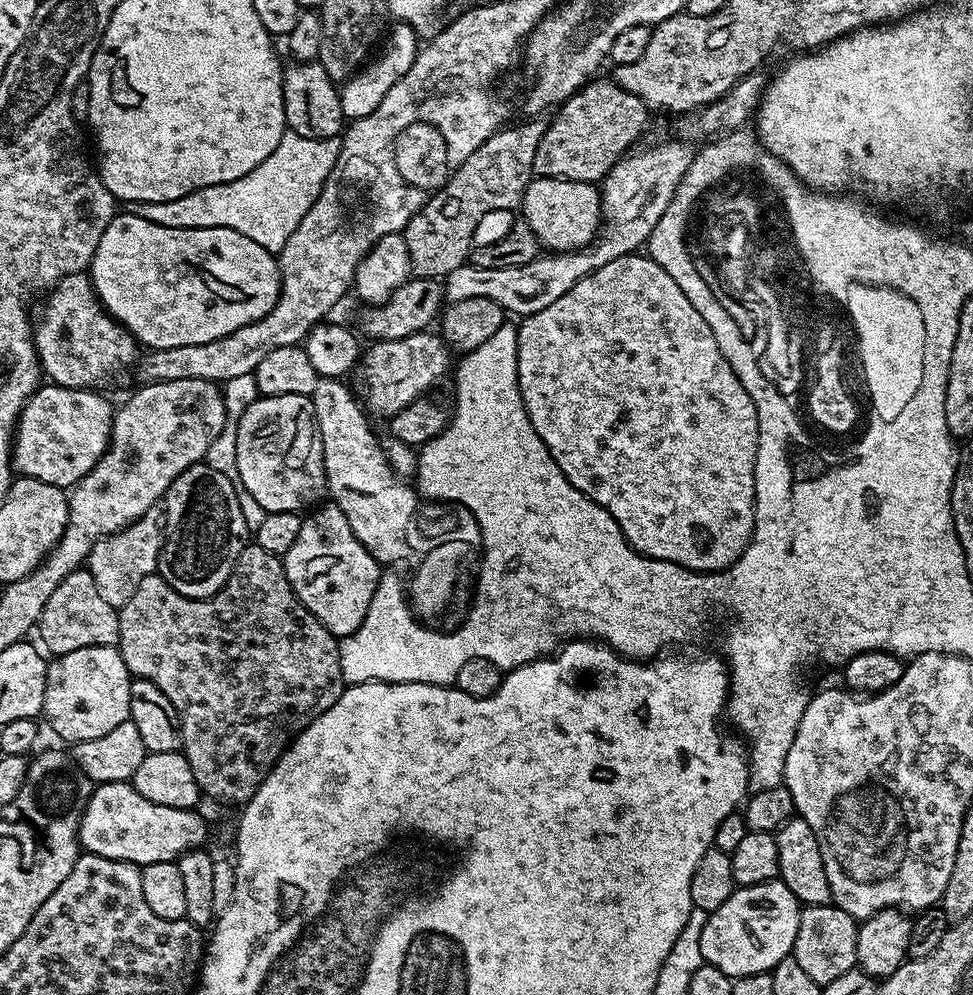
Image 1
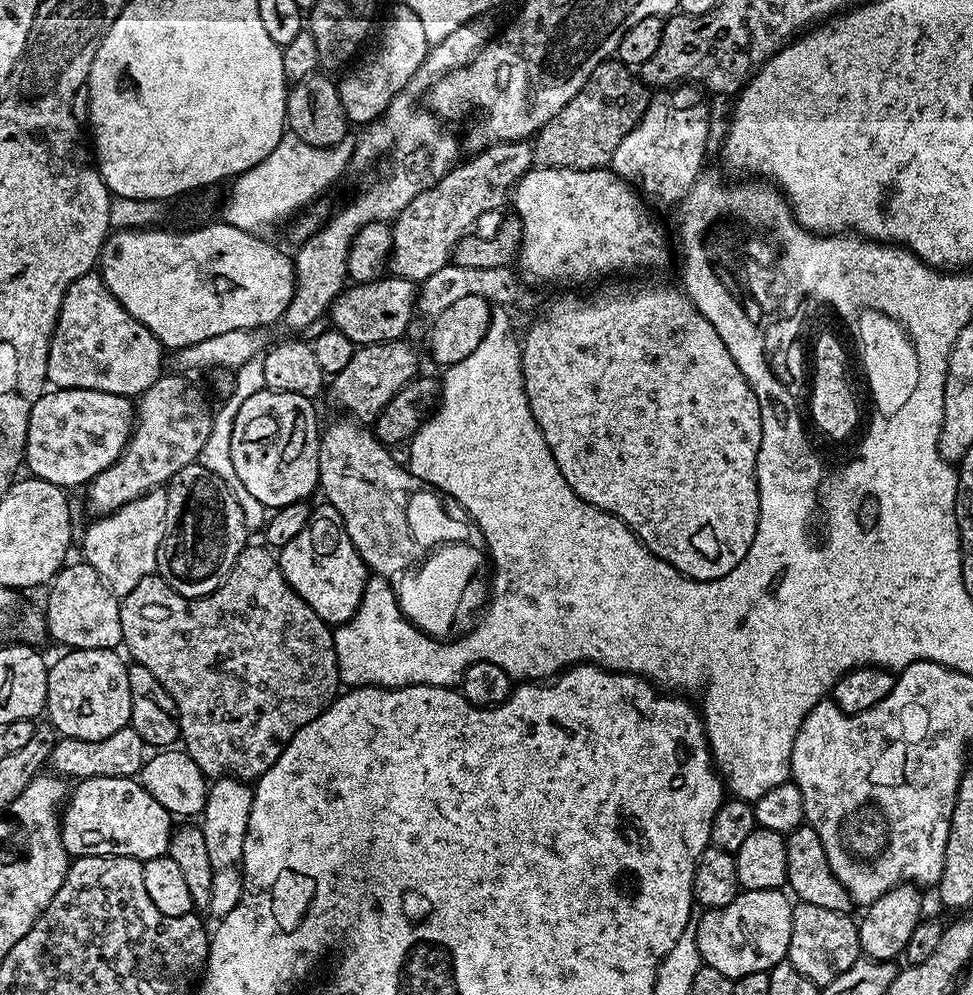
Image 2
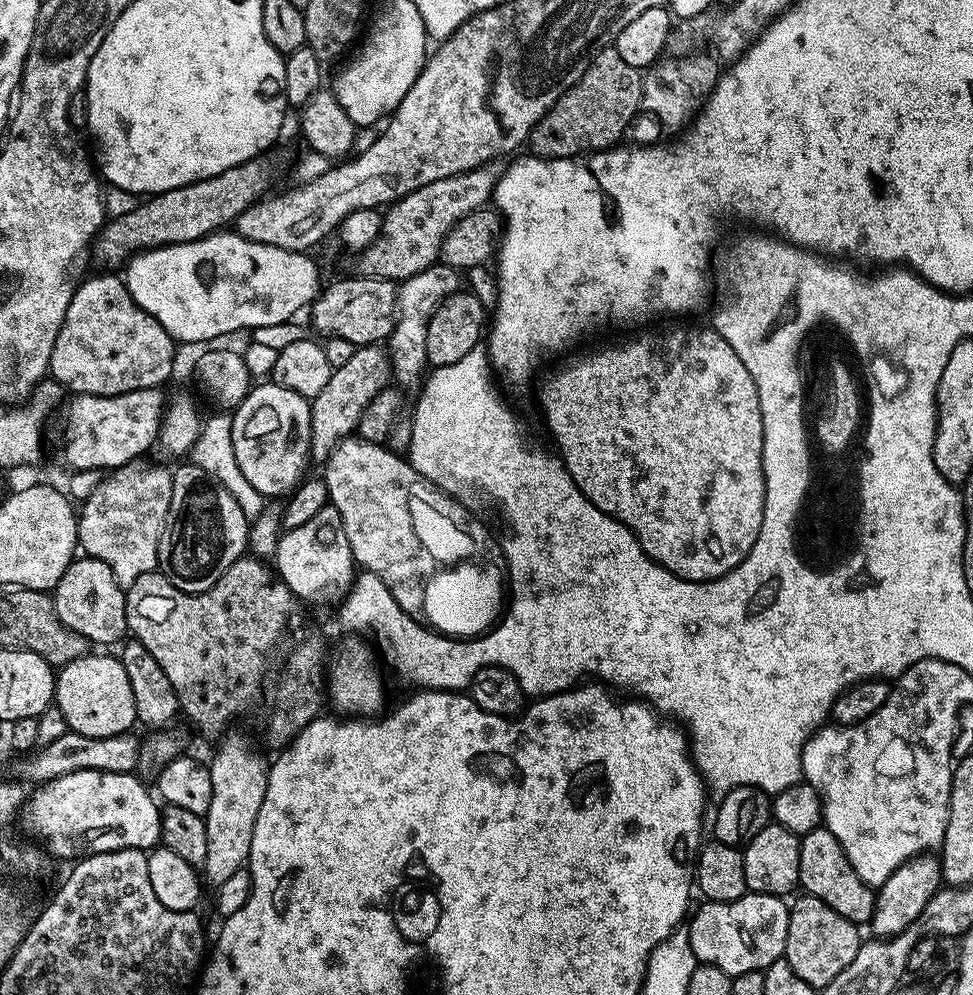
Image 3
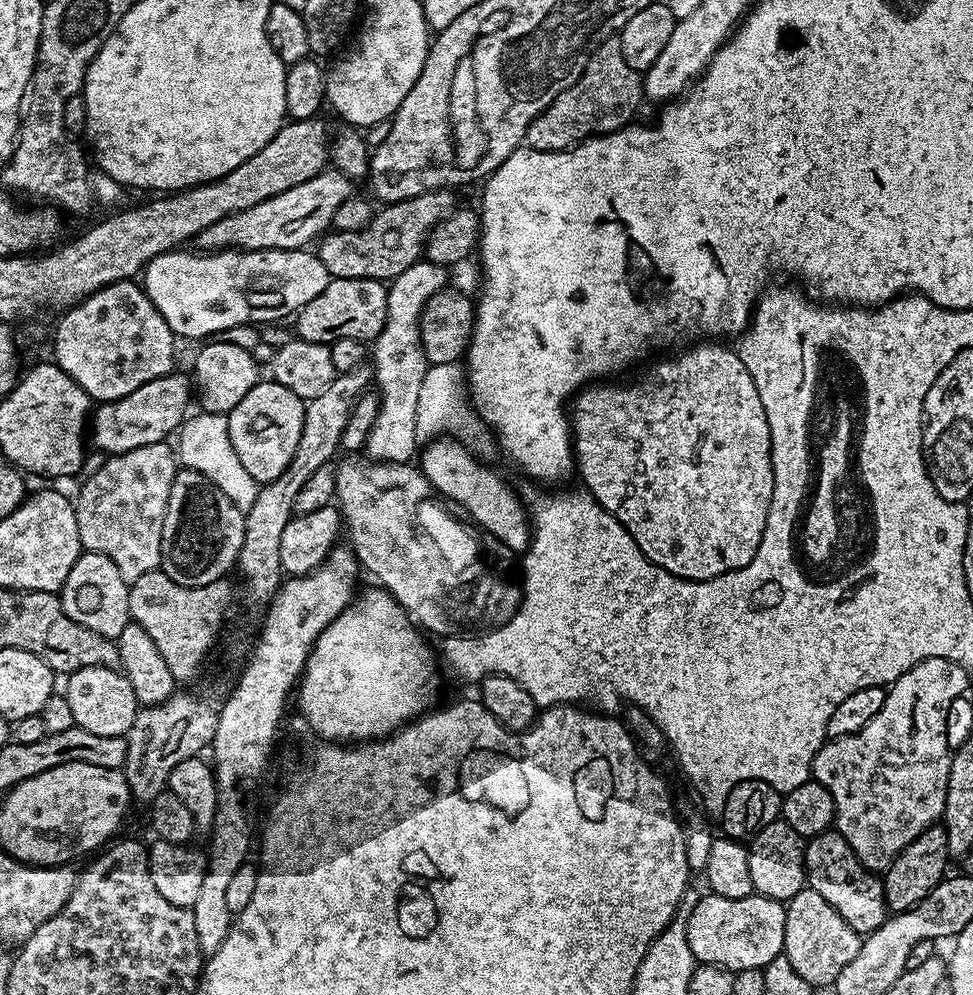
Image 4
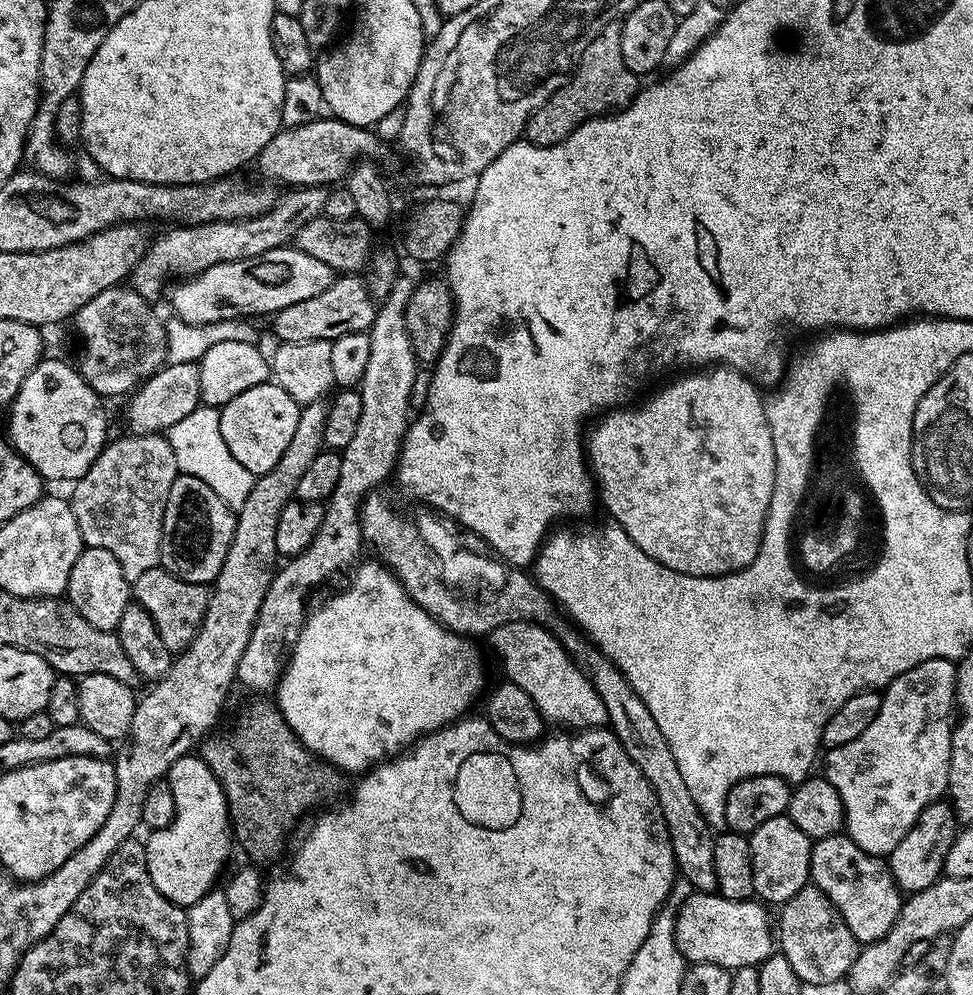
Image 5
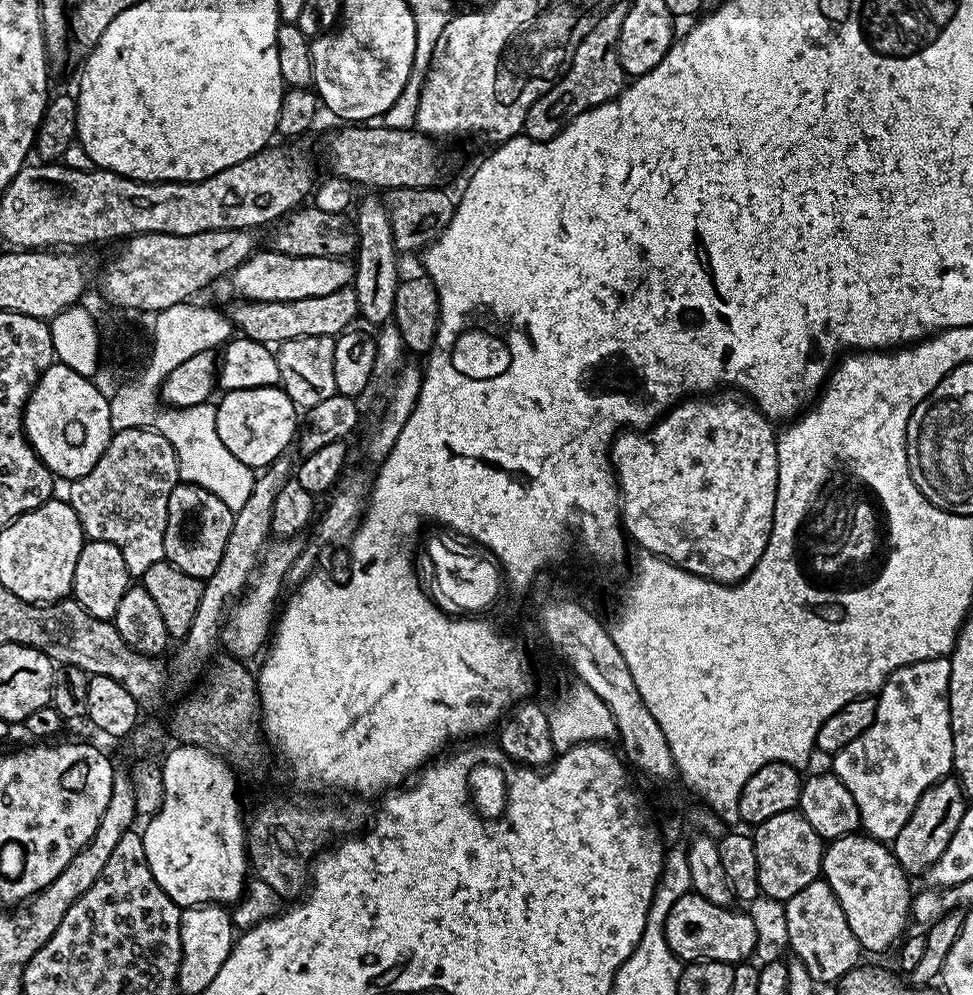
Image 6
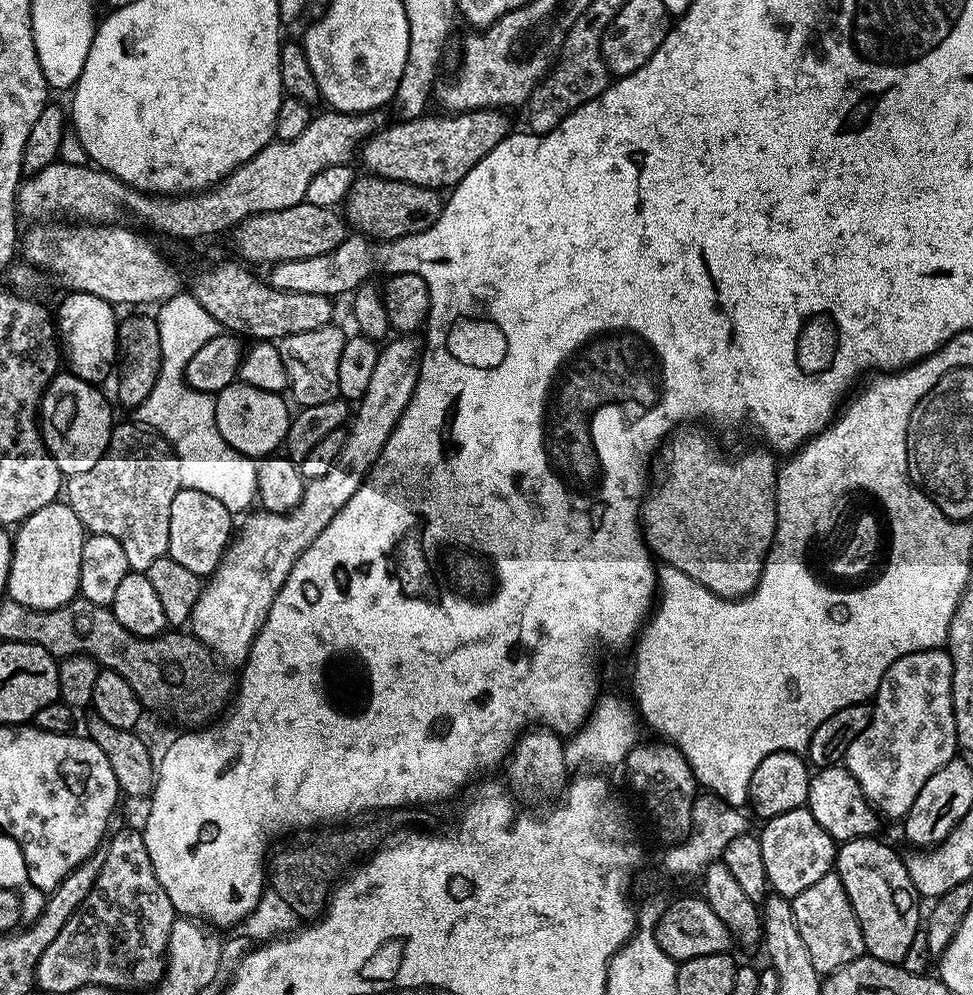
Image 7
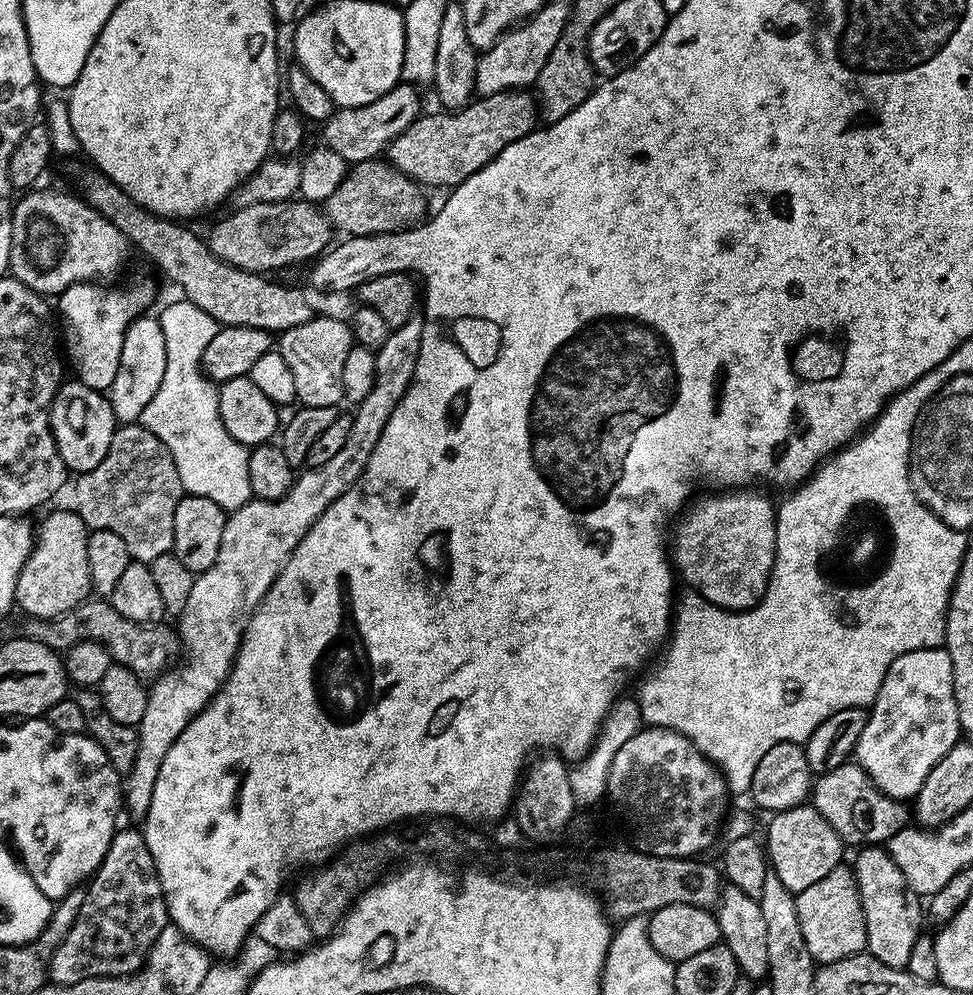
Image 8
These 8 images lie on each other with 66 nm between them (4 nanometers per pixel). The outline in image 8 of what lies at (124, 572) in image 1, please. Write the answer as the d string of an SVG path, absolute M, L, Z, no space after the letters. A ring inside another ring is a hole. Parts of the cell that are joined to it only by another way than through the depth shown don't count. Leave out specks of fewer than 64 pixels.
M139 422L120 424L116 429L114 438L110 442L110 450L106 454L106 458L102 458L102 462L98 462L98 466L94 466L94 470L79 473L79 475L75 477L75 480L76 504L74 504L74 510L84 519L84 523L88 525L89 529L110 530L114 534L118 534L118 538L122 538L122 542L126 542L126 550L128 551L129 557L136 562L150 562L162 554L172 552L172 543L174 542L174 510L178 506L180 497L185 495L185 491L182 482L178 478L178 470L174 466L172 451L170 451L157 436L150 434L150 430L146 430L143 424Z

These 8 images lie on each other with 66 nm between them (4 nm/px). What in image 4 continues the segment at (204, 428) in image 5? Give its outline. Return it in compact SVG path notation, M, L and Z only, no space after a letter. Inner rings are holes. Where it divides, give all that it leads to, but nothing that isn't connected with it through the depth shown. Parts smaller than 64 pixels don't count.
M209 412L189 415L179 429L179 436L179 463L190 470L198 470L198 474L202 474L214 487L222 490L222 494L226 494L226 498L230 498L230 502L234 502L240 512L248 512L250 506L254 506L254 498L260 493L261 485L250 478L246 466L236 460L236 449L230 442L227 415L219 416Z

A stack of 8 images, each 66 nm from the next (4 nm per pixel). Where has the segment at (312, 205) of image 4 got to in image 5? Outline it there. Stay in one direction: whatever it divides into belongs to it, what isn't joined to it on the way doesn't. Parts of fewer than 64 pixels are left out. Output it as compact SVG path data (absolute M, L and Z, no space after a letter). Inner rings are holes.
M323 187L292 188L277 199L276 205L266 214L246 218L245 220L215 220L205 224L186 224L169 227L165 236L160 236L149 243L146 254L134 266L130 275L130 287L144 300L156 302L164 288L168 276L187 278L196 276L210 266L222 262L242 262L246 258L258 258L266 250L283 248L295 241L298 230L306 226L315 216L323 213L328 192Z

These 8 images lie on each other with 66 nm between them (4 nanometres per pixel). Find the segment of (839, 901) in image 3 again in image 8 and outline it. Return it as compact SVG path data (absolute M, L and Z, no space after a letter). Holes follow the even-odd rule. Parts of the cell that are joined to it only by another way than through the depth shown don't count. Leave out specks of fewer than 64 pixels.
M864 846L859 849L856 861L851 861L852 879L856 882L856 893L860 896L860 909L864 915L867 953L886 962L891 968L907 969L910 950L922 934L922 900L906 882L902 870L890 858L887 847Z

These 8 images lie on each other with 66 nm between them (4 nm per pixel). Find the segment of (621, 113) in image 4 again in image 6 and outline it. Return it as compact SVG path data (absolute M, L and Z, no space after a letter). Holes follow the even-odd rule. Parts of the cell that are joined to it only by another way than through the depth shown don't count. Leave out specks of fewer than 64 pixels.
M613 6L609 12L602 14L602 18L598 18L590 34L581 36L560 81L550 86L550 90L546 90L546 94L542 94L538 102L530 106L526 114L523 135L529 136L531 140L554 138L570 121L578 118L578 114L602 106L620 94L626 86L626 73L618 62L616 43L622 30L622 18L626 18L627 13L627 7Z

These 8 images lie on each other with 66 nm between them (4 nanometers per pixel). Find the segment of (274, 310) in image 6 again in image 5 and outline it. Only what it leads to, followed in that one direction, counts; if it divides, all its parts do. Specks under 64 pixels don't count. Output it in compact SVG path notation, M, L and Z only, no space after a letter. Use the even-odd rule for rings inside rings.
M340 274L322 294L314 294L314 298L302 298L302 302L294 302L294 306L286 306L271 317L272 332L277 341L314 342L315 340L334 341L355 332L367 332L371 328L378 304L368 293L363 279L356 274Z

